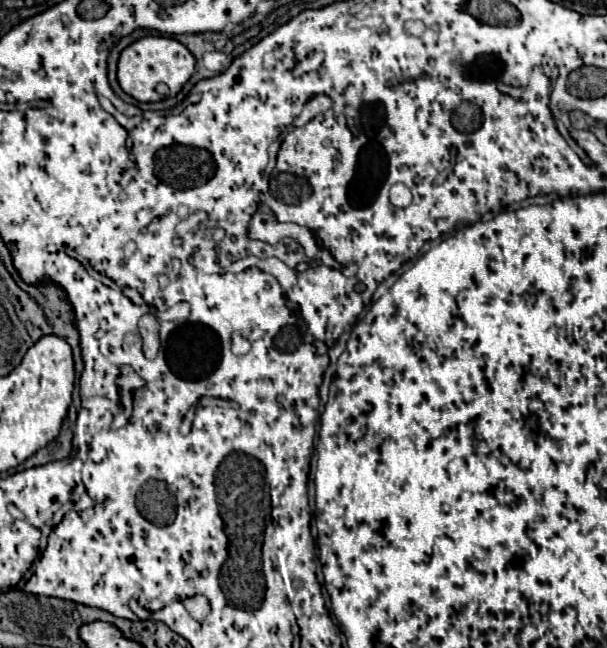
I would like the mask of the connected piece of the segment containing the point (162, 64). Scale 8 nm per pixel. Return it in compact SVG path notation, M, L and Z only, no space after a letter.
M146 36L132 46L128 46L118 60L118 82L126 94L130 94L138 102L158 102L160 94L156 92L156 84L164 82L176 96L182 86L192 78L196 66L196 58L192 52L174 38L166 36Z

